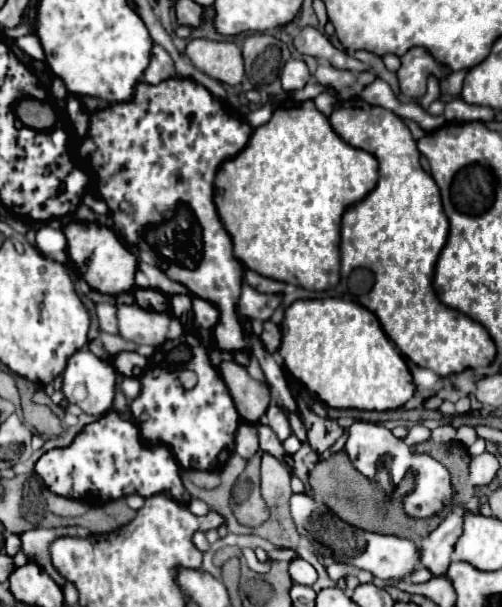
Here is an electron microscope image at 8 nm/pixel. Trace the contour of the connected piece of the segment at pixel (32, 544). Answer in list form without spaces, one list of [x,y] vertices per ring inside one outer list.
[[[37,527],[37,529],[25,531],[25,533],[19,535],[19,539],[21,539],[21,549],[23,549],[23,553],[27,555],[27,559],[33,561],[33,563],[37,563],[48,575],[51,575],[53,581],[55,581],[59,587],[65,585],[65,579],[59,575],[59,572],[51,563],[49,545],[51,545],[53,539],[65,537],[65,535],[71,535],[71,537],[87,537],[89,531],[87,531],[85,527],[57,527],[57,529]]]

